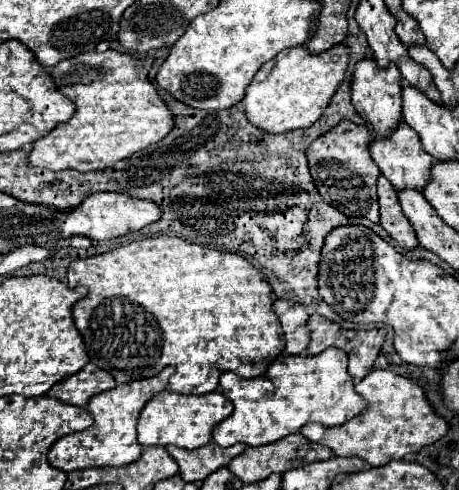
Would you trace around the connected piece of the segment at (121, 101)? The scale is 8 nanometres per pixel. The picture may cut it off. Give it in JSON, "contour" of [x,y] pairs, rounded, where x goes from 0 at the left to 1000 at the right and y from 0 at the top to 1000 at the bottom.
{"contour":[[[253,102],[231,106],[183,106],[166,118],[148,118],[139,127],[126,127],[113,135],[109,155],[131,184],[135,196],[161,208],[166,229],[148,249],[126,253],[113,269],[83,282],[70,294],[70,306],[61,310],[61,335],[78,343],[105,343],[105,347],[170,347],[170,351],[196,351],[196,347],[227,347],[244,335],[253,335],[266,322],[288,318],[292,310],[340,294],[357,273],[375,265],[375,233],[362,220],[357,204],[349,200],[340,176],[322,163],[322,147],[331,139],[331,118],[292,118],[279,110],[261,110]]]}

